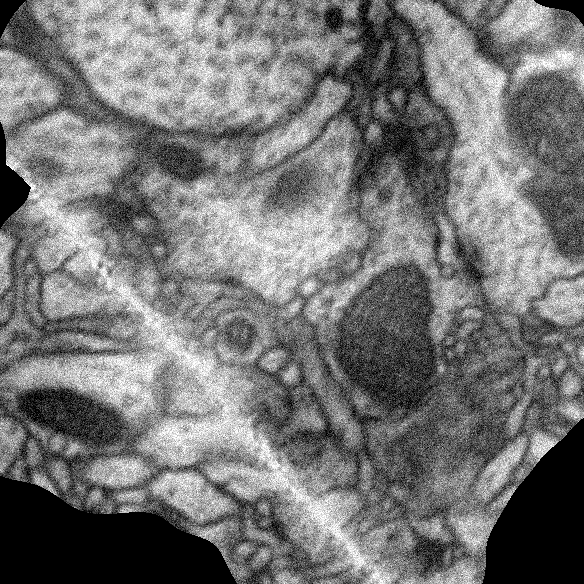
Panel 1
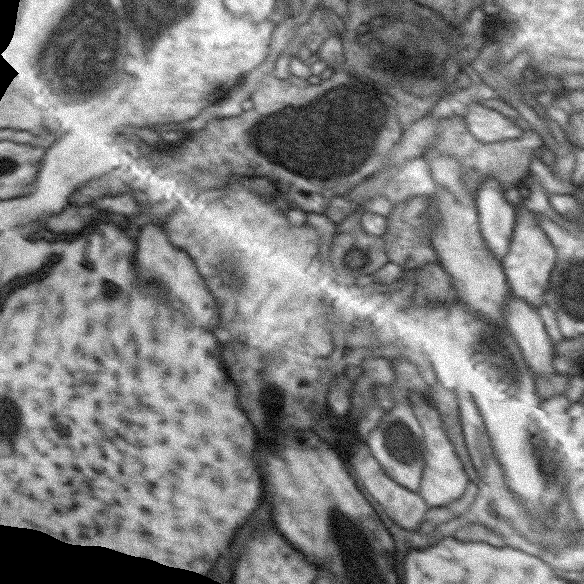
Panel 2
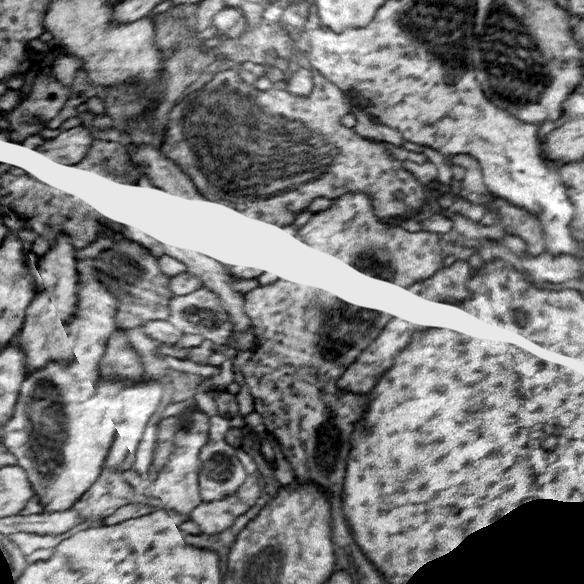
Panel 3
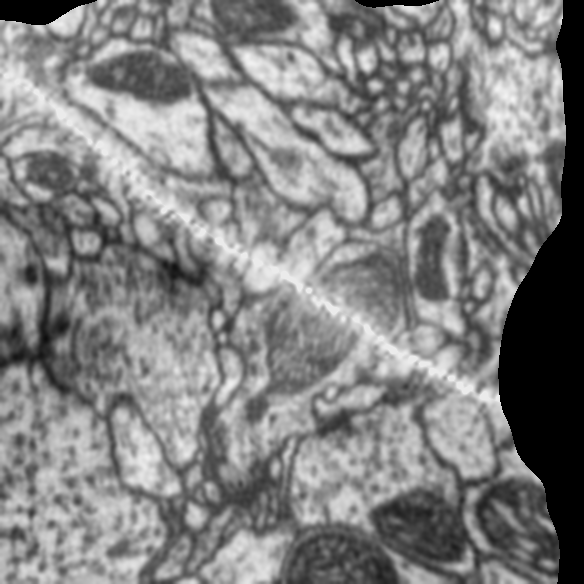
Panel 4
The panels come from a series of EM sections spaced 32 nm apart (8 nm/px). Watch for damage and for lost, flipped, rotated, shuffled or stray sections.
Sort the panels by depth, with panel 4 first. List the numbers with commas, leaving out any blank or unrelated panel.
4, 2, 1, 3

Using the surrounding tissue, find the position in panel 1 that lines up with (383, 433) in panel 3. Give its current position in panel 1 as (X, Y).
(218, 104)

